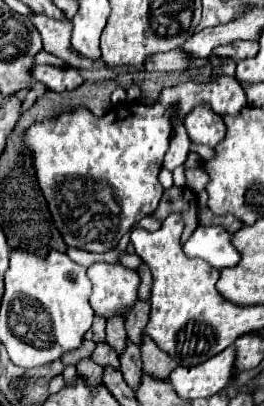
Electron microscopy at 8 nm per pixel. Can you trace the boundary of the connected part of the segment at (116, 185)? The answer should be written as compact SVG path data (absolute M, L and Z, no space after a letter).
M221 77L215 83L203 85L187 81L173 89L165 89L159 97L159 103L153 107L137 103L119 105L101 119L89 115L89 111L73 111L73 115L61 115L61 119L53 119L53 123L37 123L37 127L29 129L29 135L25 135L25 139L29 139L29 147L33 147L35 153L37 179L41 183L41 189L45 191L45 199L49 199L49 211L53 215L53 221L57 223L57 229L61 231L69 247L77 247L89 253L107 253L119 245L121 237L137 221L157 209L163 195L163 187L157 175L163 167L163 157L169 147L169 137L173 129L171 113L173 109L177 109L183 117L197 103L209 103L215 113L227 115L241 111L247 99L235 77Z

